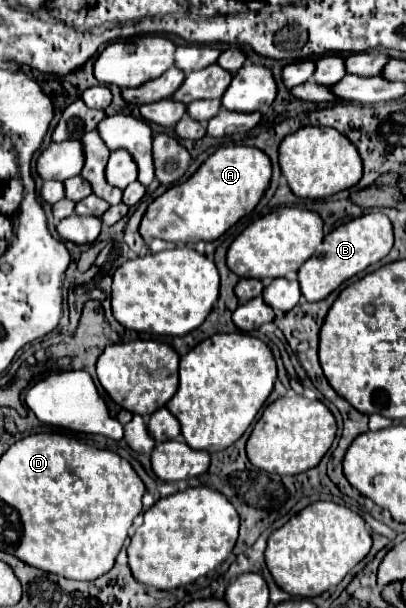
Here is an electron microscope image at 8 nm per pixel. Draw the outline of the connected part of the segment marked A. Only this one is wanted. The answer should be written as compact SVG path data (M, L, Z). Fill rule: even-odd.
M256 147L218 149L190 179L168 189L148 205L148 211L140 223L140 235L186 245L216 241L258 205L270 185L270 177L272 165L264 151Z

